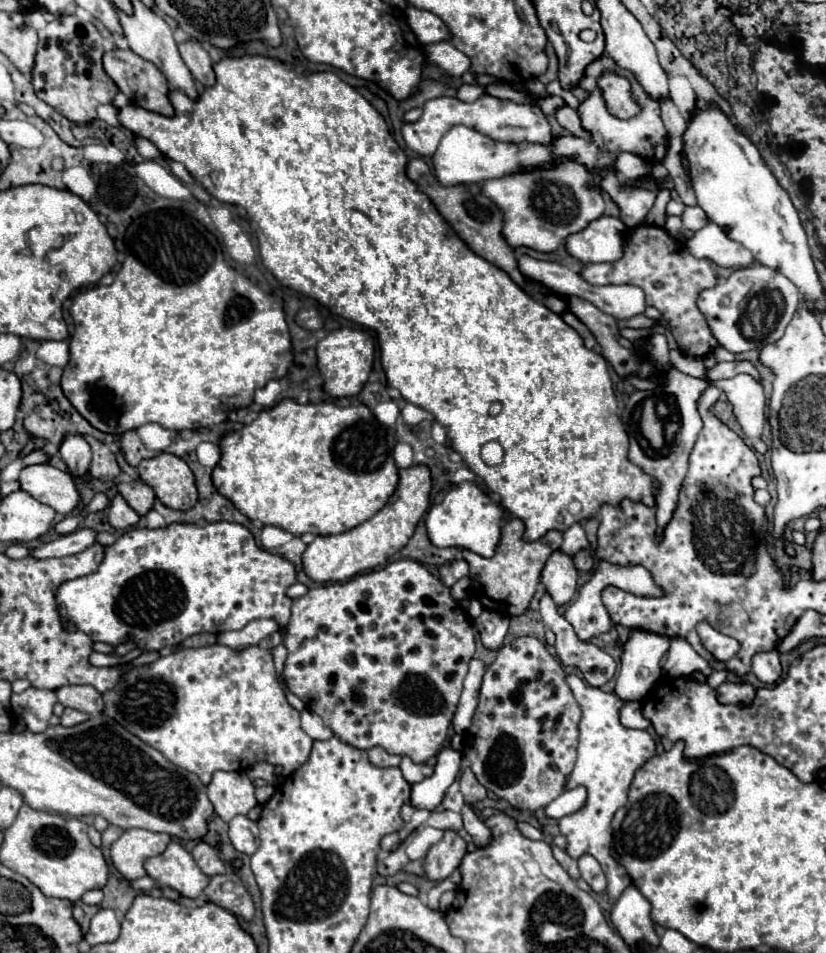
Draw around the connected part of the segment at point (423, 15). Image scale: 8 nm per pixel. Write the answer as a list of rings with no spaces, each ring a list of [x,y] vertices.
[[[408,7],[406,9],[406,17],[408,17],[408,23],[410,23],[414,35],[418,37],[418,41],[422,45],[432,45],[432,43],[440,43],[440,41],[450,41],[452,39],[450,29],[430,11]]]

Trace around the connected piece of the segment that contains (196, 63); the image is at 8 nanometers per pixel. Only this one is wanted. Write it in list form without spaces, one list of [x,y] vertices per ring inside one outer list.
[[[184,41],[178,43],[178,51],[186,63],[186,67],[190,69],[192,77],[196,81],[200,81],[204,87],[214,85],[214,71],[212,71],[212,61],[208,51],[198,43],[198,41]]]

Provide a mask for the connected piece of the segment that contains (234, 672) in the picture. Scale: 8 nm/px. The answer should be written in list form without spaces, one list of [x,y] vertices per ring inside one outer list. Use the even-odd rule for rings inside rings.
[[[220,643],[200,649],[178,649],[150,665],[134,667],[112,691],[104,693],[104,713],[158,749],[174,765],[196,773],[204,785],[210,783],[216,771],[246,771],[256,749],[262,749],[276,765],[282,765],[288,777],[308,759],[314,743],[300,727],[300,713],[286,701],[272,655],[256,645],[240,651]]]

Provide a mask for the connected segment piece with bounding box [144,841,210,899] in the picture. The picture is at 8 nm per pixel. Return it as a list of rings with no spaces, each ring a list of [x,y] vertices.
[[[170,841],[166,851],[148,859],[144,867],[160,887],[170,887],[188,899],[200,897],[210,881],[178,841]]]

